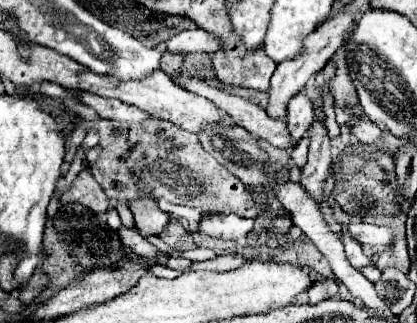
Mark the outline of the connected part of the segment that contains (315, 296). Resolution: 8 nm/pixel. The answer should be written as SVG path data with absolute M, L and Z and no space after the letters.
M323 278L321 282L317 282L317 286L313 286L313 290L309 290L309 302L311 306L319 304L321 300L333 298L337 294L337 282L333 278Z

